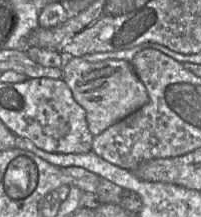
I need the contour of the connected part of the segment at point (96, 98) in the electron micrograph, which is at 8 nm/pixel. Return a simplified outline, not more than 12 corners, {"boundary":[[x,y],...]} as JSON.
{"boundary":[[66,57],[96,136],[148,102],[131,62]]}

